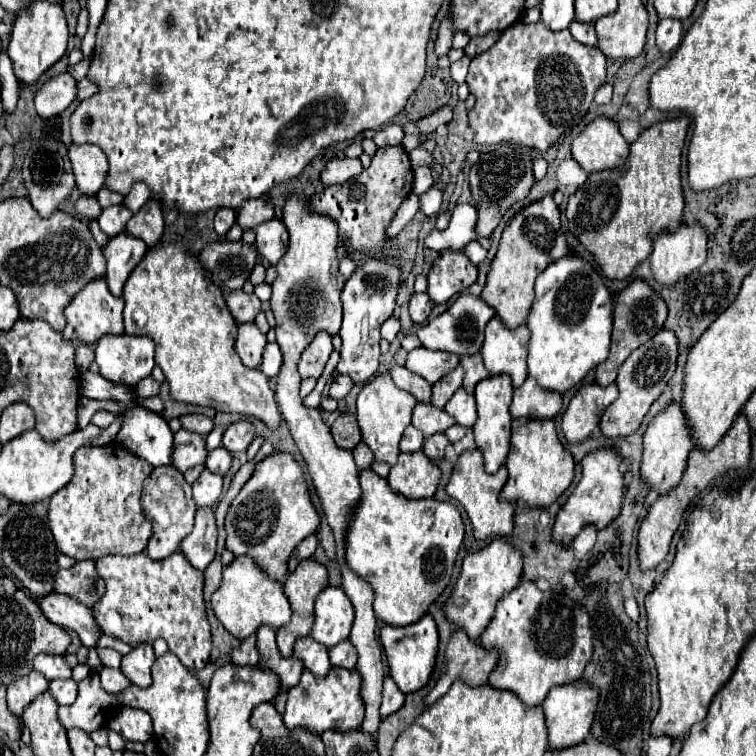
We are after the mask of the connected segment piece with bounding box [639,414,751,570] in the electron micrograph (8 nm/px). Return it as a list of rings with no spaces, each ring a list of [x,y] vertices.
[[[739,414],[735,418],[733,426],[725,432],[725,436],[721,438],[721,442],[715,448],[705,450],[701,446],[695,446],[691,450],[689,462],[687,462],[687,470],[685,470],[681,482],[677,484],[677,488],[673,492],[667,492],[665,496],[659,496],[651,504],[643,524],[639,528],[639,560],[641,560],[641,570],[651,570],[651,568],[655,568],[657,564],[661,564],[667,558],[673,534],[677,532],[677,528],[681,524],[681,518],[683,518],[687,506],[693,502],[693,498],[703,494],[709,488],[709,484],[715,478],[723,476],[725,472],[735,470],[735,468],[745,468],[749,464],[749,454],[751,454],[751,428],[749,428],[749,422],[747,422],[747,418],[743,414]]]

